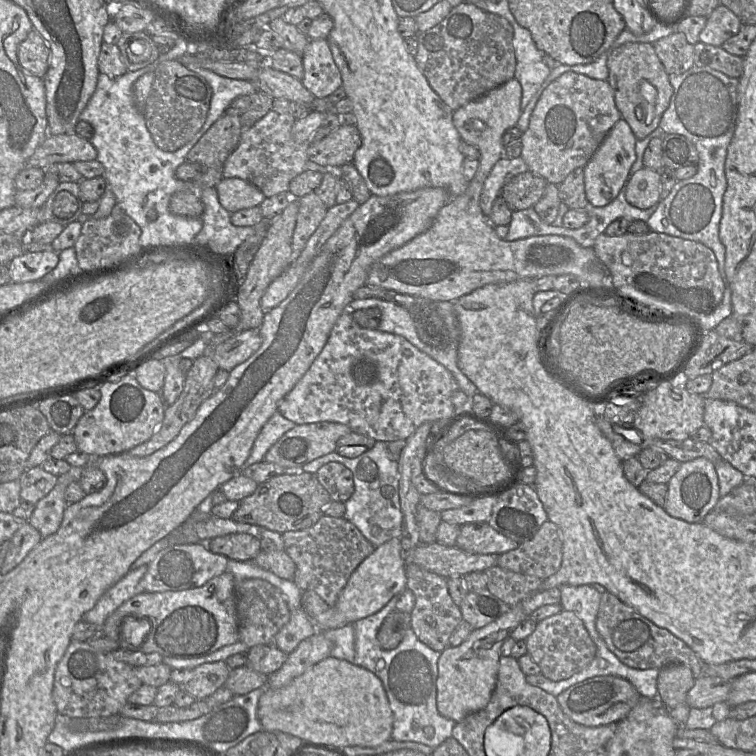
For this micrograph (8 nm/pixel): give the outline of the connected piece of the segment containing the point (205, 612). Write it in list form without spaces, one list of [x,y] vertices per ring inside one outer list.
[[[228,571],[210,579],[201,587],[180,591],[143,592],[133,596],[110,614],[103,624],[102,629],[114,642],[124,641],[121,626],[126,616],[146,622],[146,631],[139,632],[137,638],[129,640],[133,630],[142,626],[139,623],[129,627],[129,637],[125,638],[125,642],[129,641],[129,644],[145,654],[158,653],[163,657],[176,659],[198,658],[234,644],[240,639],[235,578]]]

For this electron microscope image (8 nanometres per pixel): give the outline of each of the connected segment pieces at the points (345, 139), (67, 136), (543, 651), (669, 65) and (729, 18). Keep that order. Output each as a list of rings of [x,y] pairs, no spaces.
[[[340,125],[319,142],[311,143],[307,158],[330,170],[338,170],[343,165],[352,163],[361,143],[361,136],[355,125]]]
[[[77,133],[48,134],[29,158],[26,167],[46,169],[54,163],[95,160],[97,155],[91,140]]]
[[[562,610],[537,622],[525,643],[527,653],[540,667],[541,674],[554,682],[570,678],[596,658],[596,645],[582,620],[571,611]]]
[[[675,30],[654,42],[653,47],[668,75],[681,75],[694,66],[694,45],[681,32]]]
[[[719,4],[707,17],[704,29],[699,34],[700,42],[721,46],[726,40],[736,35],[742,22],[727,7]]]

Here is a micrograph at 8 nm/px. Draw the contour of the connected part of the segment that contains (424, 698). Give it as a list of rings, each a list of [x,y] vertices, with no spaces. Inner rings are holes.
[[[398,595],[393,596],[382,609],[368,617],[323,633],[333,643],[330,656],[365,668],[381,680],[393,713],[391,739],[416,742],[435,749],[452,736],[456,725],[455,721],[440,715],[436,706],[436,680],[441,653],[419,641],[412,629],[407,630],[402,641],[392,650],[384,650],[377,640],[378,630],[384,619],[396,609],[397,598]],[[425,727],[434,729],[432,737],[425,735]]]

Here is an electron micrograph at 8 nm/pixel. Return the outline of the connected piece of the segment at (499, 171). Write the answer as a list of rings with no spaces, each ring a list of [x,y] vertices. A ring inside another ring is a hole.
[[[521,156],[513,159],[500,158],[485,179],[480,195],[482,213],[489,217],[494,200],[500,196],[502,187],[514,176],[528,171]]]

